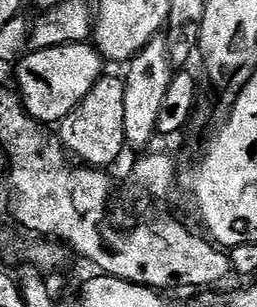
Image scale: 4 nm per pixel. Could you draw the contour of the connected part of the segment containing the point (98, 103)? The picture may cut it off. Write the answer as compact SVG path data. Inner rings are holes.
M103 74L95 85L88 91L87 96L79 105L75 106L60 123L60 135L62 147L66 149L71 157L79 156L83 165L99 170L109 169L109 164L114 164L121 158L122 152L127 151L126 139L124 138L124 86L119 77Z

